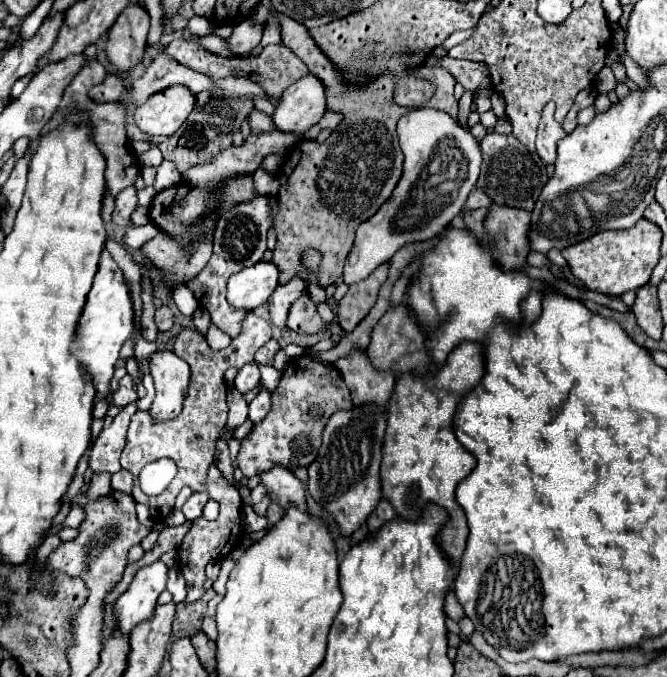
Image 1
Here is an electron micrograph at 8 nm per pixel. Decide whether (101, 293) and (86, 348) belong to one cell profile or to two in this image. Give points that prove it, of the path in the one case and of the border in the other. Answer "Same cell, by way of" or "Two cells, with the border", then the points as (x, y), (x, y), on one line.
Same cell, by way of (101, 321)

